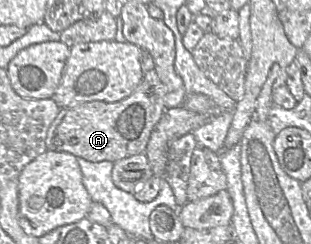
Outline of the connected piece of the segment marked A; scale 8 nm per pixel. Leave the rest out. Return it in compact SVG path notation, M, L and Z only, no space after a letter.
M152 69L143 75L128 97L118 102L94 100L60 108L48 128L46 149L70 153L91 162L115 162L145 153L150 134L165 110L165 86Z

